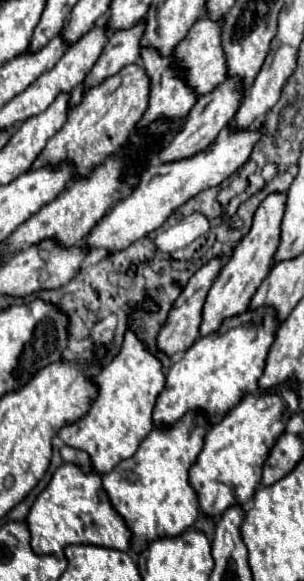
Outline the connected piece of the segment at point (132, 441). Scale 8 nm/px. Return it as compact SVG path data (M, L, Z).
M126 332L120 354L96 374L98 398L92 402L92 408L82 420L64 426L58 432L60 440L70 448L88 452L92 470L98 474L110 472L120 460L134 456L146 434L154 430L152 408L164 382L166 376L160 360L146 350L136 332Z

